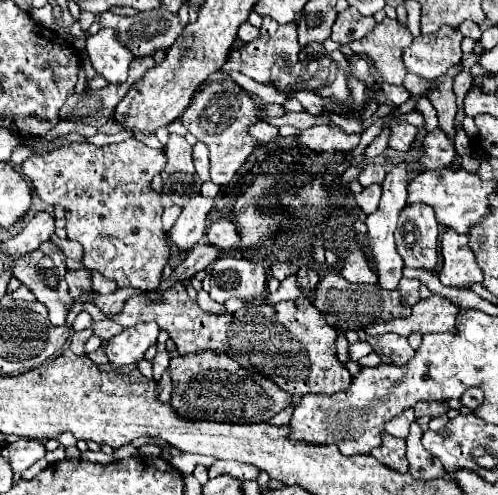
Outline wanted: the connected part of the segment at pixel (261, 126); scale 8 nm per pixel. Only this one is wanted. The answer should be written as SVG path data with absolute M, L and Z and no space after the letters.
M258 121L250 127L250 135L258 141L258 143L270 143L278 137L278 127L266 123L266 121Z

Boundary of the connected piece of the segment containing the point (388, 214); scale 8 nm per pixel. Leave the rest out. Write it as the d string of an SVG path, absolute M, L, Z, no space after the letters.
M396 163L390 167L382 187L384 187L384 193L382 193L382 199L380 199L380 205L378 209L366 217L366 227L368 227L368 249L372 253L372 261L374 261L374 269L376 269L376 275L378 275L378 285L392 291L396 289L398 281L402 279L402 269L404 269L404 263L400 261L400 255L396 253L396 245L394 245L394 229L396 229L396 221L398 221L398 215L400 211L404 209L406 205L406 185L410 181L410 173L408 173L408 165L406 163Z

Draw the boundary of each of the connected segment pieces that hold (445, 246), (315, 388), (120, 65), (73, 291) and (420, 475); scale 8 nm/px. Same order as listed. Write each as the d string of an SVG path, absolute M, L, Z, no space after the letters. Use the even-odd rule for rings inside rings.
M448 229L442 235L442 255L444 265L438 273L442 285L468 289L470 285L482 281L482 271L468 247L468 235L456 235Z
M176 283L172 289L160 293L162 303L152 303L144 295L134 295L126 301L124 309L116 315L110 315L112 321L122 327L132 327L138 323L154 321L160 329L168 331L170 339L176 341L178 353L188 355L204 349L216 349L232 359L236 359L242 367L252 369L256 373L266 375L278 387L288 391L290 395L306 395L306 393L336 393L350 387L352 375L338 361L336 355L336 331L328 325L322 311L310 303L310 299L298 301L282 301L276 305L262 307L246 307L244 311L210 315L204 313L194 299L186 295L182 283Z
M98 31L86 41L86 51L90 63L98 75L108 83L124 83L128 77L128 67L132 63L132 53L124 43L116 39L114 31Z
M67 271L65 280L68 284L69 294L78 299L82 293L92 291L92 281L90 281L90 273L86 271Z
M412 423L410 427L410 435L406 437L406 443L408 443L408 461L410 461L410 473L416 477L416 479L436 479L436 477L444 477L444 467L442 463L432 455L428 453L424 447L422 447L422 429L418 423Z

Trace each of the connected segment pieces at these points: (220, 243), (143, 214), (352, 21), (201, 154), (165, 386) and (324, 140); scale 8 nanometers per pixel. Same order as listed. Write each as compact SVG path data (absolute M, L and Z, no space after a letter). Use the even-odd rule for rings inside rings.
M214 221L210 223L206 237L212 245L224 251L244 251L240 245L240 233L232 221Z
M126 139L118 145L96 147L88 143L72 143L50 151L46 155L34 155L22 163L24 175L32 181L36 195L50 203L62 205L66 209L66 231L68 239L78 241L84 247L82 267L102 273L106 279L116 281L118 287L136 287L140 291L156 291L162 281L164 265L172 253L168 235L162 227L162 201L160 195L150 187L152 177L164 169L164 151L152 149L138 139Z
M344 9L338 13L334 25L332 25L332 33L330 33L330 39L334 43L340 43L340 45L348 45L356 39L362 39L372 27L376 25L374 17L364 17L360 15L356 9Z
M202 143L194 145L194 167L198 171L200 181L210 179L210 173L208 173L208 149Z
M168 369L164 371L164 375L162 375L162 379L160 379L158 387L160 387L158 399L160 399L160 401L166 401L166 399L170 399L170 395L172 395L172 379L170 379L170 371L168 371Z
M320 125L320 127L310 127L298 133L298 141L302 147L308 147L316 153L350 153L352 149L356 149L358 141L360 141L360 133L356 135L346 135L342 133L338 127L330 127L330 125Z

